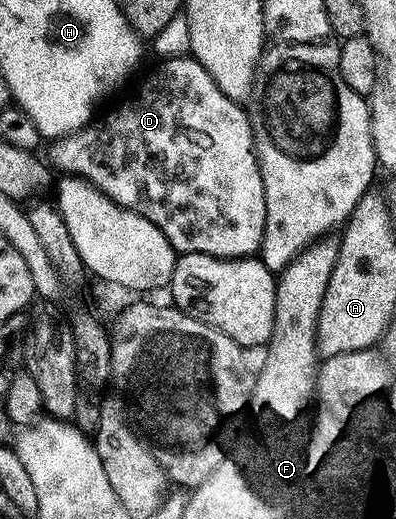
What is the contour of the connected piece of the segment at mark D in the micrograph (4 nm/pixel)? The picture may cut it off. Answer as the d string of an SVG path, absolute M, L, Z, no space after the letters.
M186 57L186 59L169 59L166 63L161 63L145 80L141 83L141 88L130 97L126 103L118 105L114 111L109 111L101 120L90 122L88 125L81 128L80 131L74 131L72 135L67 135L63 139L58 139L52 144L53 147L53 163L52 166L58 167L61 173L65 175L76 175L78 179L86 179L95 189L102 191L111 201L115 201L121 207L126 207L128 211L134 211L136 215L147 217L147 221L151 221L151 225L155 225L155 229L159 229L159 233L163 233L163 237L167 237L167 241L173 246L173 250L178 253L190 251L191 253L203 253L204 255L213 255L217 259L244 259L253 257L260 252L261 242L263 241L263 233L265 232L265 222L267 221L267 201L265 200L265 190L263 189L263 177L261 176L261 167L257 164L257 148L253 142L254 124L245 116L245 111L238 100L227 97L227 93L223 93L223 89L219 89L219 85L215 85L215 81L211 77L211 73L207 73L207 69L203 69L203 65L198 59Z

